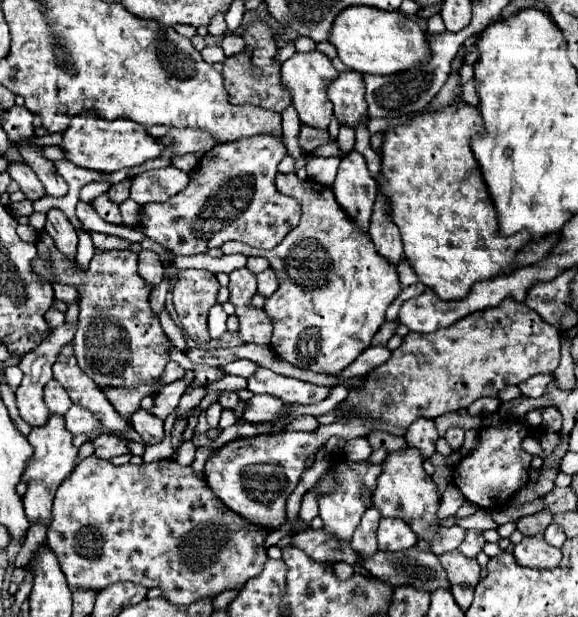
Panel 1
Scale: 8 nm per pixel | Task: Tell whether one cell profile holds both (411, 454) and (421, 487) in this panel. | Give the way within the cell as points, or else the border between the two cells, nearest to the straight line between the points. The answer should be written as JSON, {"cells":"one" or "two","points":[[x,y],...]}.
{"cells":"one","points":[[415,471]]}

